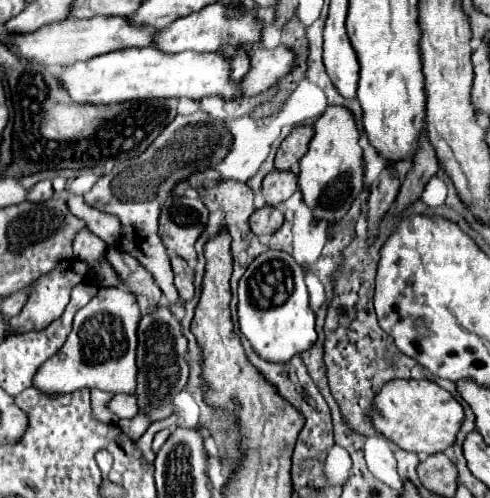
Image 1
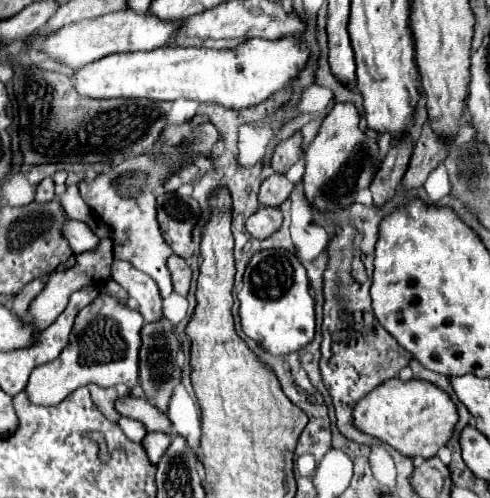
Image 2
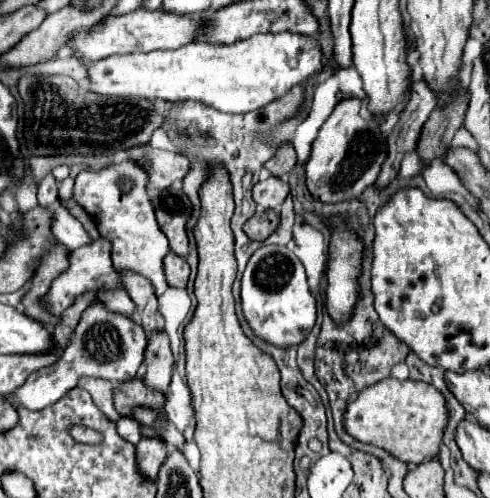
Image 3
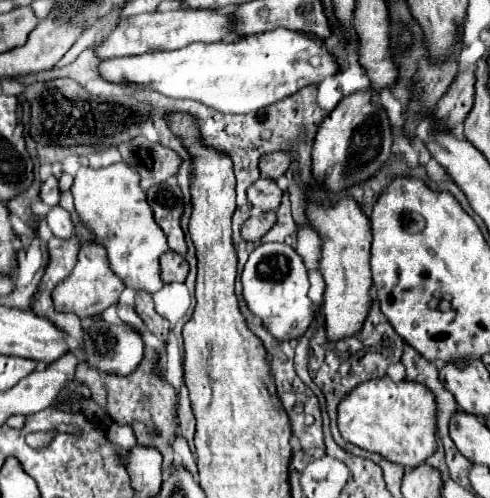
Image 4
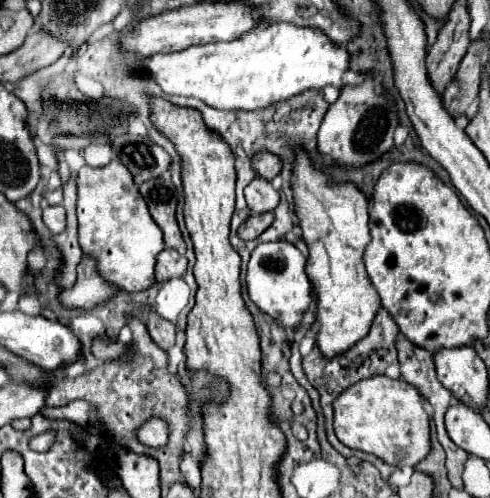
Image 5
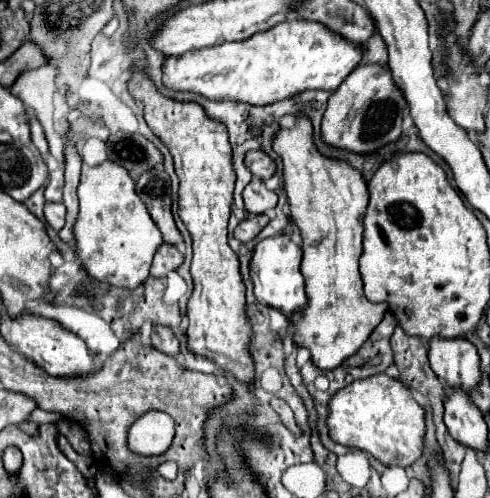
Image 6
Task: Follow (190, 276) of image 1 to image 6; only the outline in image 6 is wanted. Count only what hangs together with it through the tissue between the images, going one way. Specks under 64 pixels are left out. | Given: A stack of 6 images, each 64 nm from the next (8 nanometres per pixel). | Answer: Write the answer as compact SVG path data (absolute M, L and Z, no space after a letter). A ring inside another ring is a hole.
M162 244L158 250L156 250L156 256L154 256L154 262L152 262L152 268L150 268L150 274L152 276L166 276L168 272L180 268L182 264L182 254L178 252L176 246L172 244Z

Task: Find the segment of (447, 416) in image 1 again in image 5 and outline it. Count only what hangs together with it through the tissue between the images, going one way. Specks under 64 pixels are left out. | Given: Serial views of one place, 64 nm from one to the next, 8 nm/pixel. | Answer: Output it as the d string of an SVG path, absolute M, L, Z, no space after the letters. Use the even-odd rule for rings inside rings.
M384 374L346 388L334 400L334 434L344 446L374 454L390 466L416 466L430 452L430 422L418 390Z

